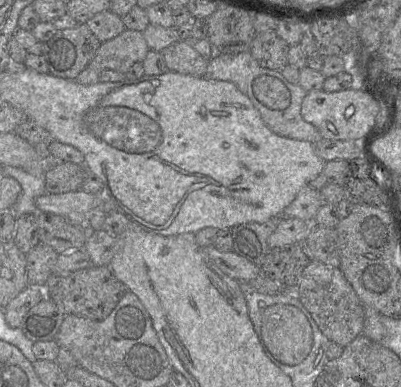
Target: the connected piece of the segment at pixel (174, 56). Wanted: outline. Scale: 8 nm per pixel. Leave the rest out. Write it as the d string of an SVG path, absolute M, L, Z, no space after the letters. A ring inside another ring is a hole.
M178 41L161 51L169 71L204 76L209 60L205 60L189 41Z

